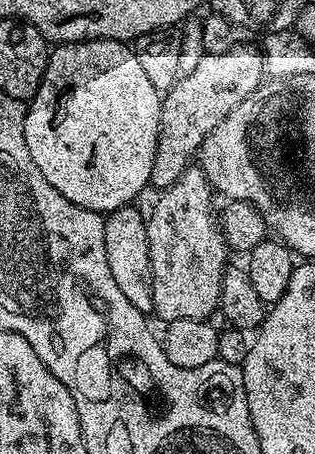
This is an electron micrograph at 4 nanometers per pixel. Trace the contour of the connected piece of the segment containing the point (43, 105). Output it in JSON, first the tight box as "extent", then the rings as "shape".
{"extent":[24,41,162,215],"shape":[[[69,41],[60,43],[49,52],[46,71],[42,75],[42,83],[31,101],[27,102],[24,114],[24,134],[26,135],[26,147],[30,147],[30,159],[42,175],[46,175],[46,183],[54,187],[70,203],[74,203],[83,209],[89,209],[101,215],[113,213],[115,209],[126,209],[133,204],[132,201],[145,188],[149,188],[152,180],[152,168],[154,167],[154,155],[158,147],[158,131],[160,130],[160,107],[162,94],[156,90],[154,83],[150,83],[146,76],[146,70],[138,63],[134,51],[122,41]]]}

